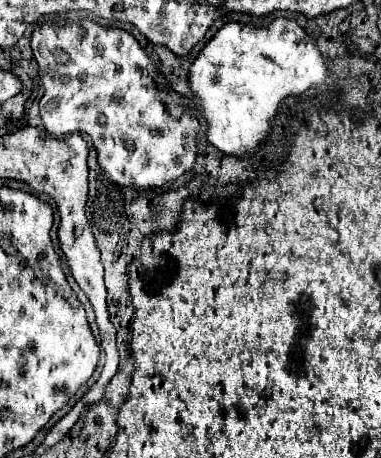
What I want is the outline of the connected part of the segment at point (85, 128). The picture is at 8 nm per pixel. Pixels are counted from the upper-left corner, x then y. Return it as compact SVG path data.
M78 20L66 24L40 24L32 32L32 52L38 62L40 82L44 86L44 96L38 104L44 128L54 134L80 132L88 136L98 152L100 168L120 186L150 190L164 186L170 180L180 178L192 168L198 156L198 132L200 122L192 116L182 116L174 120L162 102L164 92L152 80L150 58L140 48L138 40L120 28L106 28L94 20Z

